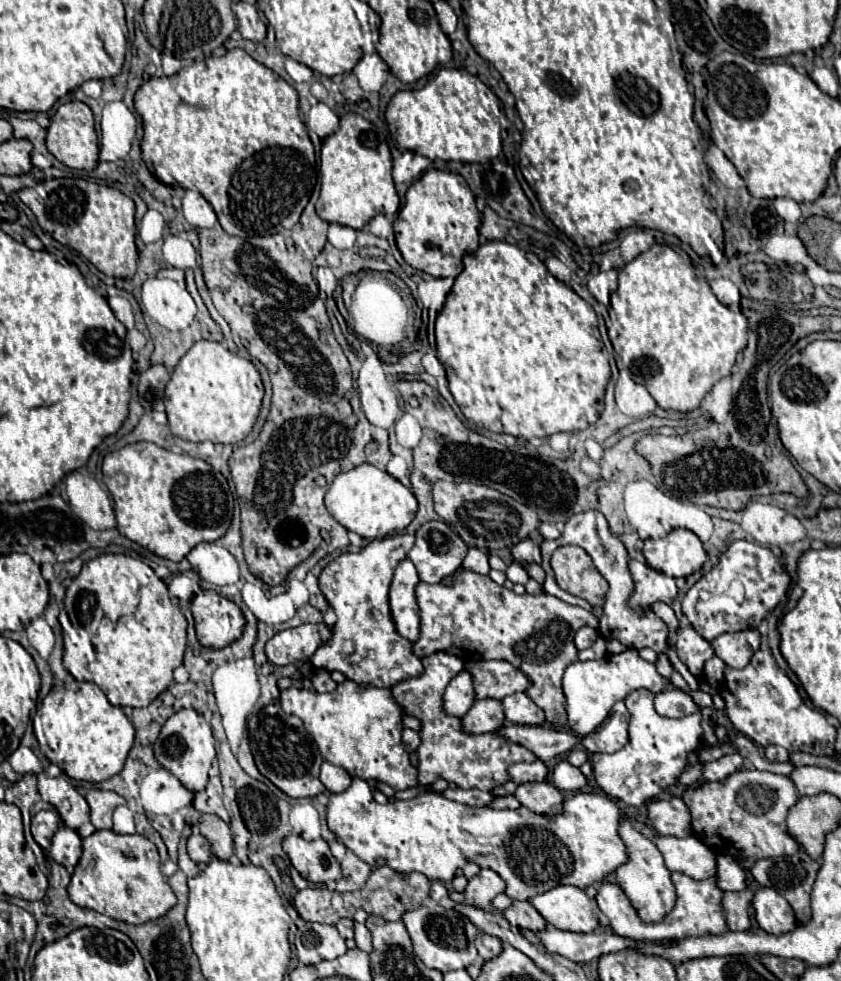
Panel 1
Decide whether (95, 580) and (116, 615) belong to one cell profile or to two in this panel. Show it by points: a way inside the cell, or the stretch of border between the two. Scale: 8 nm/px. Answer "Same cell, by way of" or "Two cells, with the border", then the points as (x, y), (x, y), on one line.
Same cell, by way of (103, 598)

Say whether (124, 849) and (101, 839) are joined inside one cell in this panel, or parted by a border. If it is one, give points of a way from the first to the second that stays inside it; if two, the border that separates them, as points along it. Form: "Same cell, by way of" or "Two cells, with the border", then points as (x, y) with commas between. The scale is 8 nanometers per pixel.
Same cell, by way of (114, 844)

